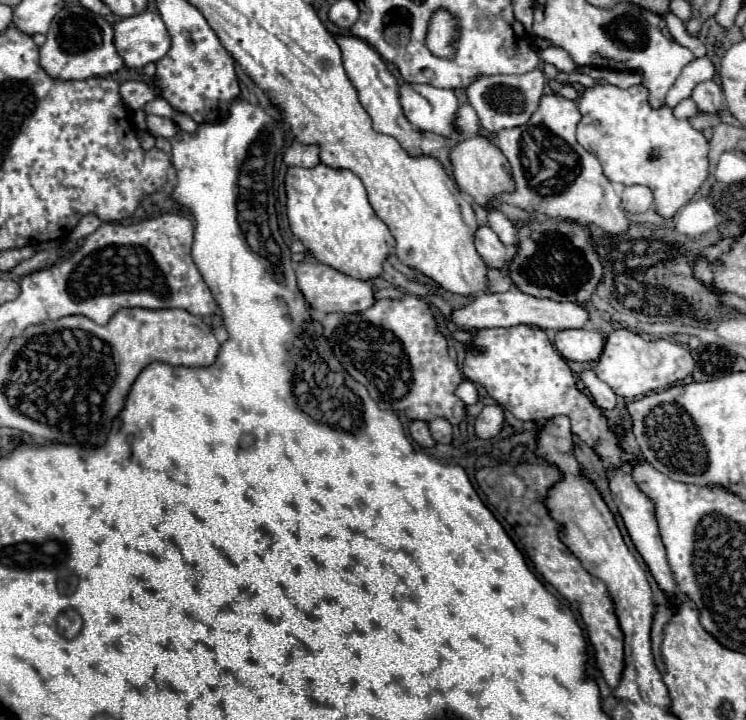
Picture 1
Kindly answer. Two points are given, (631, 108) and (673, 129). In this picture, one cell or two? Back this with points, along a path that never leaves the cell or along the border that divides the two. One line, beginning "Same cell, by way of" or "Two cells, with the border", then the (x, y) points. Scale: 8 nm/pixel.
Same cell, by way of (634, 132), (671, 136)

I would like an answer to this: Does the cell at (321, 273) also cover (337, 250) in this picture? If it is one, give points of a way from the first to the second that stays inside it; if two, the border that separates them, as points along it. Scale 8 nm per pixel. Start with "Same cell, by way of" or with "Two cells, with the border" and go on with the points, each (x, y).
Two cells, with the border (313, 259), (321, 262), (321, 264), (327, 264), (327, 266), (343, 272), (343, 274), (353, 276), (353, 278), (375, 282)

